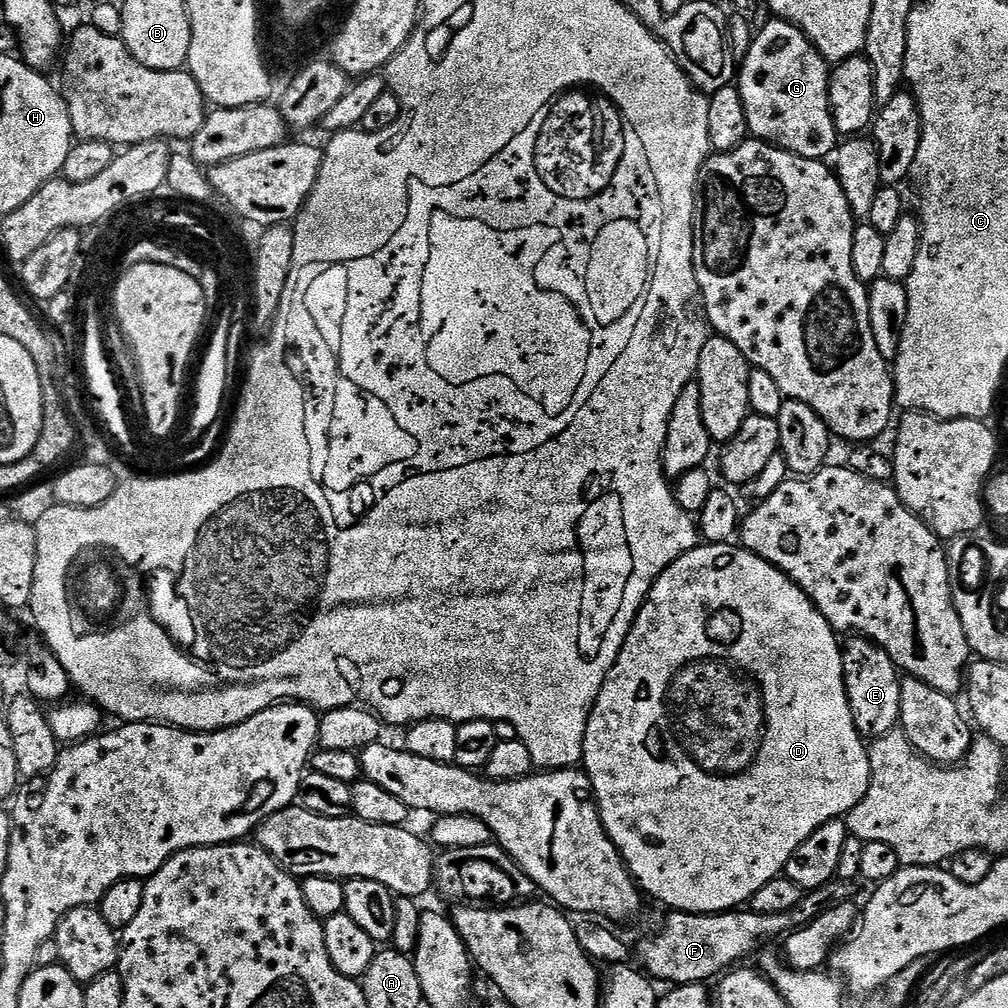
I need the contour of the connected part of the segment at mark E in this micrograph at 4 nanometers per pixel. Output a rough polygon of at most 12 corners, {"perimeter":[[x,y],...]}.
{"perimeter":[[845,639],[843,695],[861,737],[900,723],[901,673],[885,648]]}

